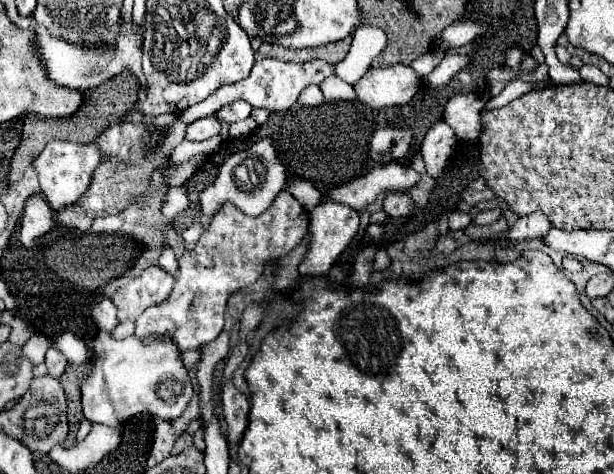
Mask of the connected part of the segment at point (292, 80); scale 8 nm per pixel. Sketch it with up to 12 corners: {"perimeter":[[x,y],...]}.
{"perimeter":[[261,57],[243,81],[179,115],[189,125],[221,105],[287,111],[307,85],[333,75],[325,61]]}

